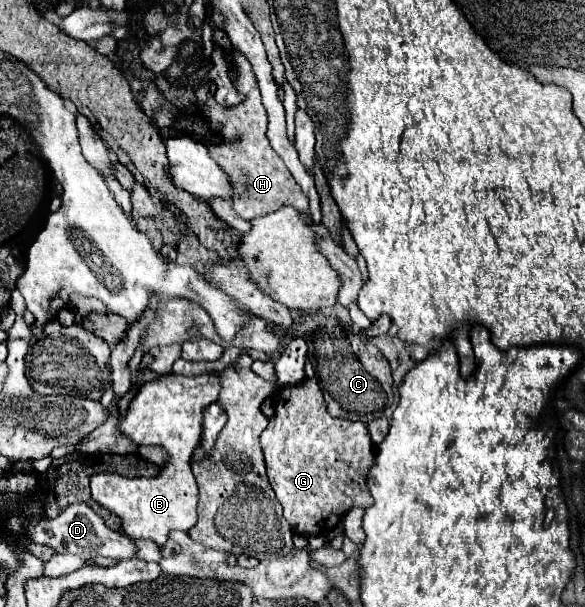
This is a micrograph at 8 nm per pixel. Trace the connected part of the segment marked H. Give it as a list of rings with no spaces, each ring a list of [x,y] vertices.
[[[239,51],[231,53],[231,61],[235,63],[235,69],[231,69],[229,77],[235,83],[235,89],[239,93],[243,93],[247,99],[241,105],[227,109],[227,107],[221,107],[213,97],[209,97],[207,109],[203,113],[209,117],[211,129],[217,131],[225,139],[223,145],[211,145],[209,153],[221,165],[221,169],[225,173],[229,173],[229,177],[231,177],[231,183],[235,189],[235,195],[231,201],[233,209],[239,213],[239,217],[243,217],[247,221],[273,213],[283,205],[293,205],[299,211],[307,213],[309,199],[305,199],[305,193],[301,191],[301,187],[297,187],[293,175],[289,175],[287,167],[281,163],[279,155],[273,151],[273,147],[269,145],[269,139],[265,135],[267,113],[263,109],[251,65]]]

